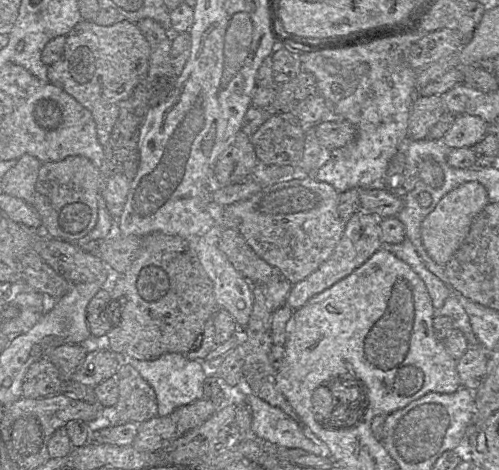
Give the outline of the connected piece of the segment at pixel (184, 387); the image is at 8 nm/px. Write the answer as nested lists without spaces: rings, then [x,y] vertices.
[[[166,353],[154,360],[122,359],[133,366],[153,388],[158,416],[170,416],[176,409],[203,399],[203,383],[209,375],[206,361],[190,360],[185,354]]]

